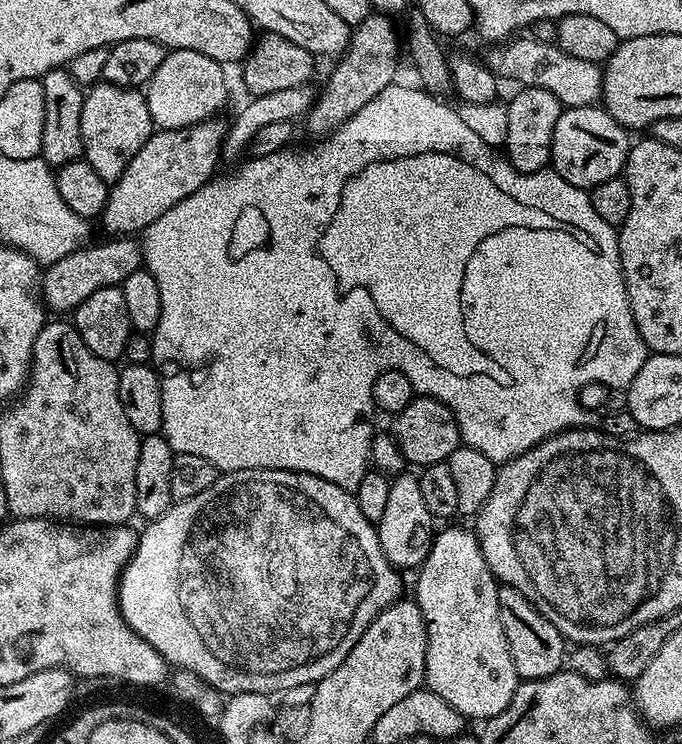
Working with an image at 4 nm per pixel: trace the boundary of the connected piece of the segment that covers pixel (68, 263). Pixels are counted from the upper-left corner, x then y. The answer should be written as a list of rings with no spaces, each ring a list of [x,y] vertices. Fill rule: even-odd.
[[[108,238],[105,244],[89,243],[77,252],[66,254],[62,262],[54,262],[43,269],[40,281],[40,294],[53,313],[68,314],[77,308],[94,290],[119,288],[144,263],[144,250],[136,238]],[[68,312],[68,313],[64,313]]]

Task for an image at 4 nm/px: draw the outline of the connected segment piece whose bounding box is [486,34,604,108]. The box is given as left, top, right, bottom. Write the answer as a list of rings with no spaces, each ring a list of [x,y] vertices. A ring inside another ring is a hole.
[[[524,34],[507,42],[497,43],[488,52],[486,67],[497,77],[517,80],[517,85],[526,88],[550,90],[564,108],[590,108],[601,99],[604,91],[604,74],[601,65],[573,58],[555,43],[543,44]]]

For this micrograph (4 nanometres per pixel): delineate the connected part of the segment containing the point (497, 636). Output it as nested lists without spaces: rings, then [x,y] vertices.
[[[444,526],[444,528],[435,533],[432,549],[430,554],[425,558],[423,564],[418,569],[420,577],[416,580],[416,593],[414,599],[416,605],[422,610],[424,621],[426,622],[426,634],[428,635],[428,645],[426,646],[426,666],[424,667],[424,684],[429,692],[438,694],[438,698],[442,698],[442,702],[450,702],[450,706],[454,706],[454,710],[458,710],[469,721],[480,720],[486,722],[490,718],[494,718],[498,714],[502,714],[502,710],[506,710],[506,706],[510,706],[510,698],[514,698],[514,690],[518,683],[518,677],[514,670],[514,658],[510,658],[510,646],[506,642],[506,630],[502,626],[502,614],[500,613],[500,603],[498,602],[498,590],[501,585],[495,576],[492,575],[490,566],[486,562],[486,558],[480,549],[480,539],[476,536],[475,531],[471,527],[468,528],[448,528],[452,526]]]

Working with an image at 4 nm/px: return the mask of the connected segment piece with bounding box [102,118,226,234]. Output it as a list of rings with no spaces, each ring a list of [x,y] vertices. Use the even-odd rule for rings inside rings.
[[[220,118],[203,120],[189,128],[166,128],[153,131],[152,137],[130,158],[130,166],[109,187],[108,201],[102,213],[108,234],[140,234],[166,210],[182,198],[194,194],[217,175],[216,163],[222,160],[222,145],[226,131]]]

